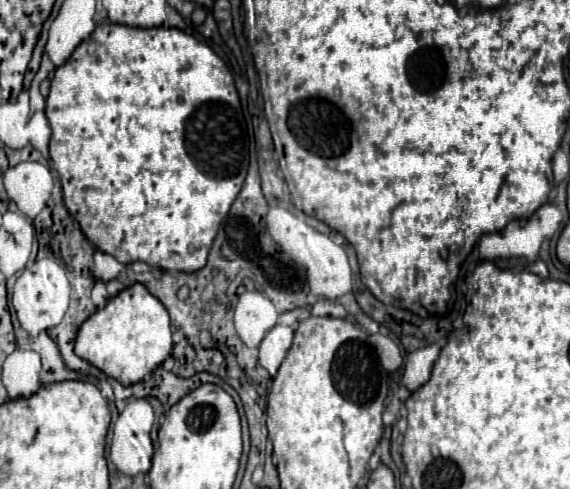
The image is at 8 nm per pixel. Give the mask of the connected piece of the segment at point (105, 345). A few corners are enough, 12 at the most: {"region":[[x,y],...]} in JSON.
{"region":[[141,283],[77,333],[75,353],[129,387],[171,353],[169,313]]}

